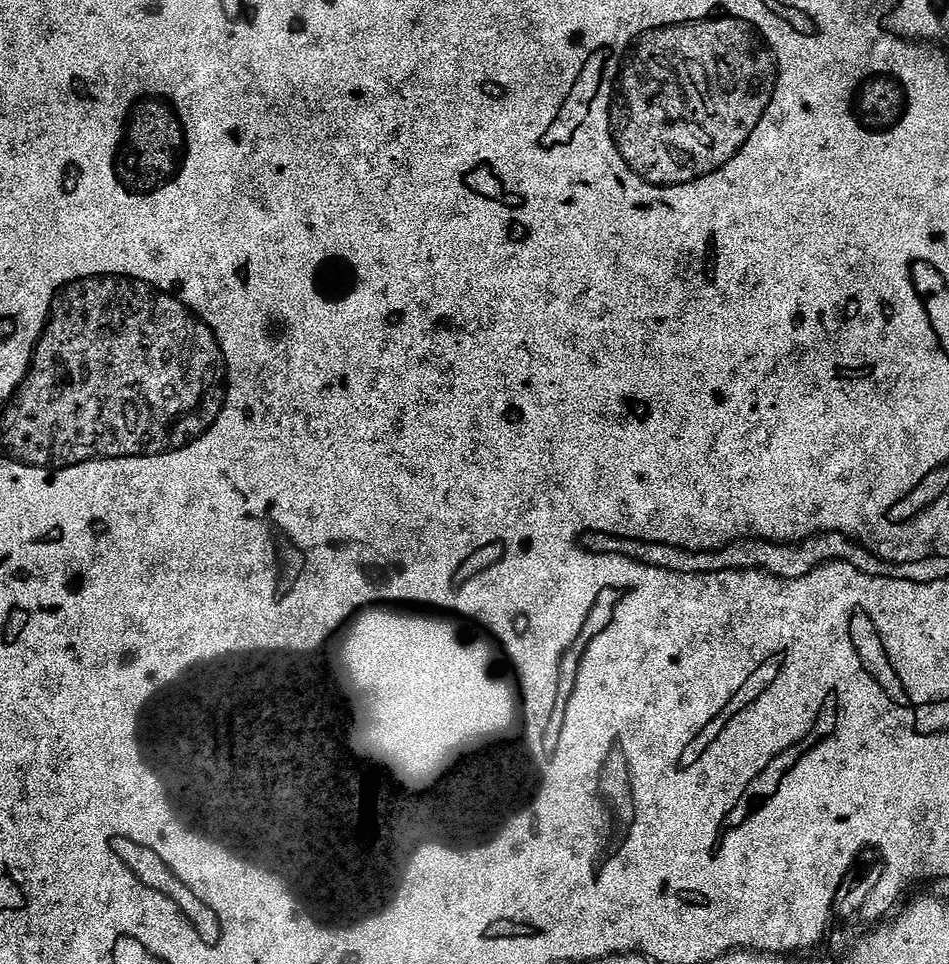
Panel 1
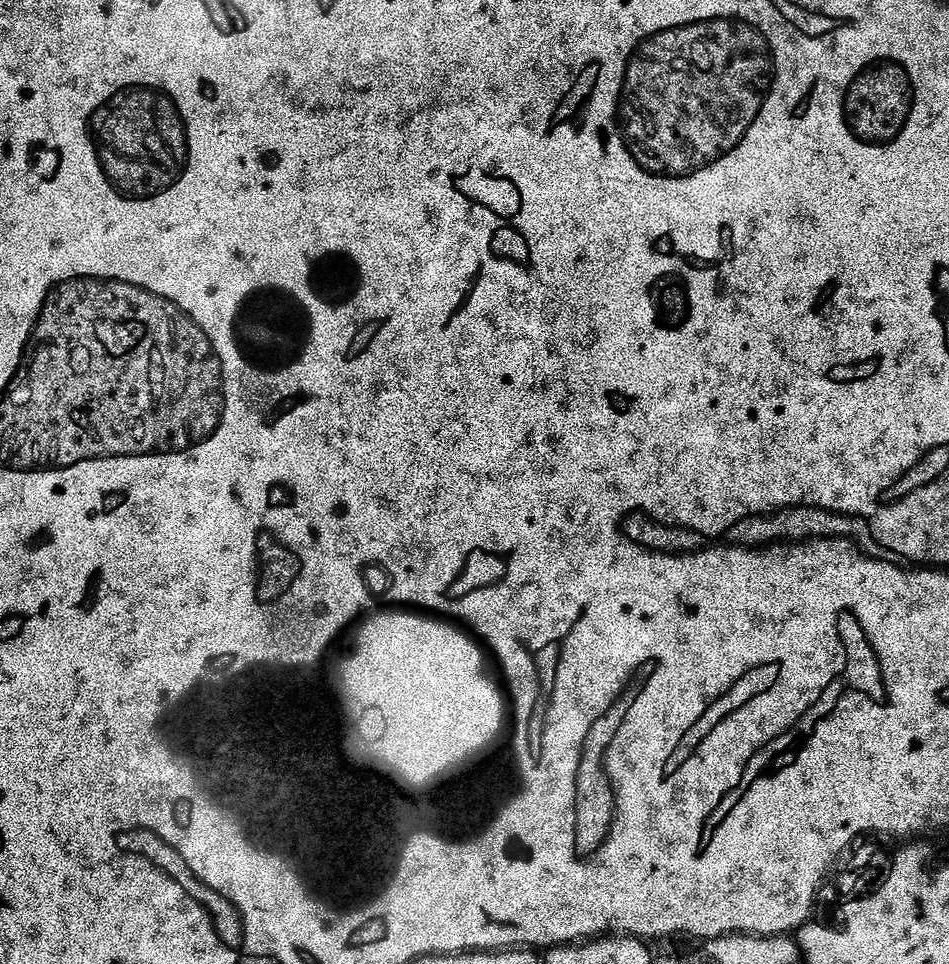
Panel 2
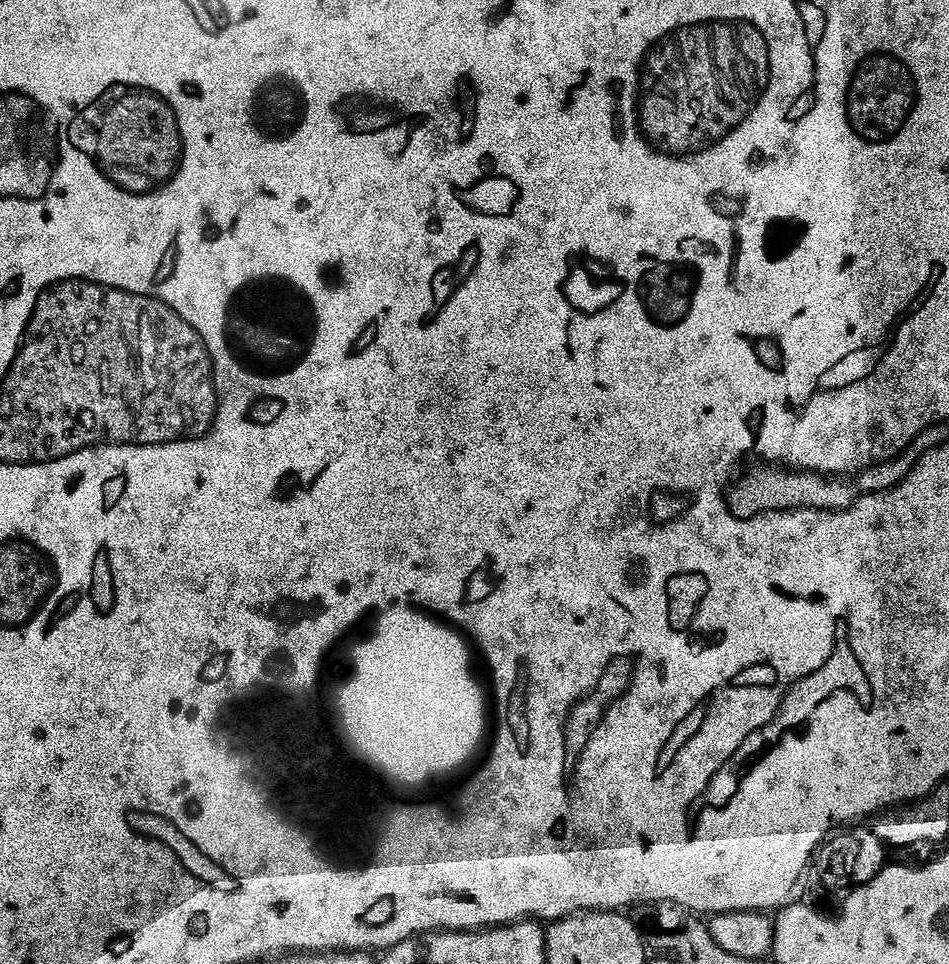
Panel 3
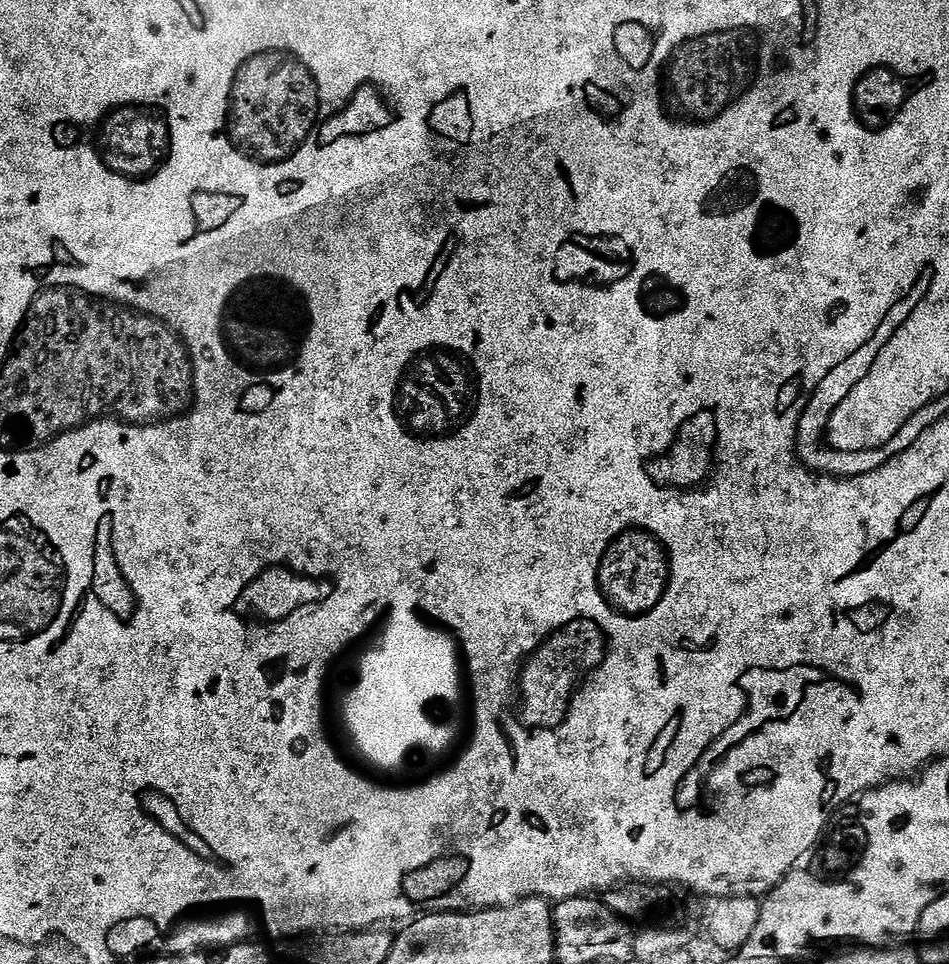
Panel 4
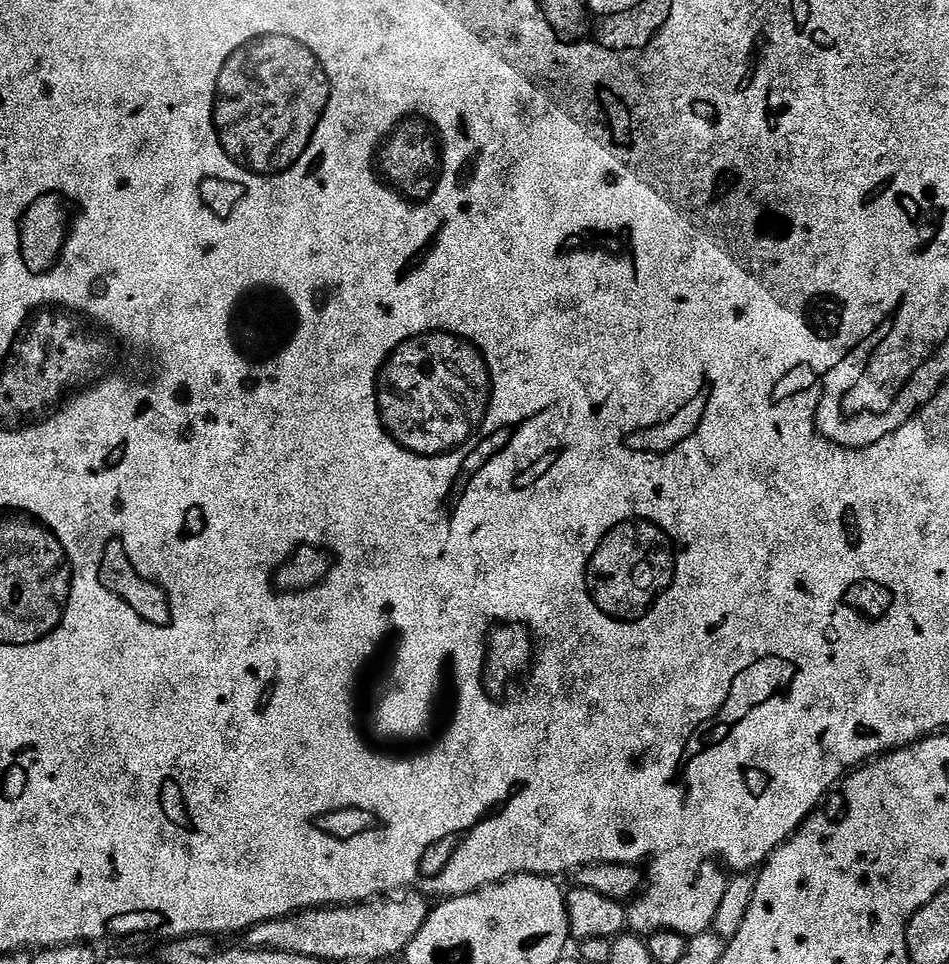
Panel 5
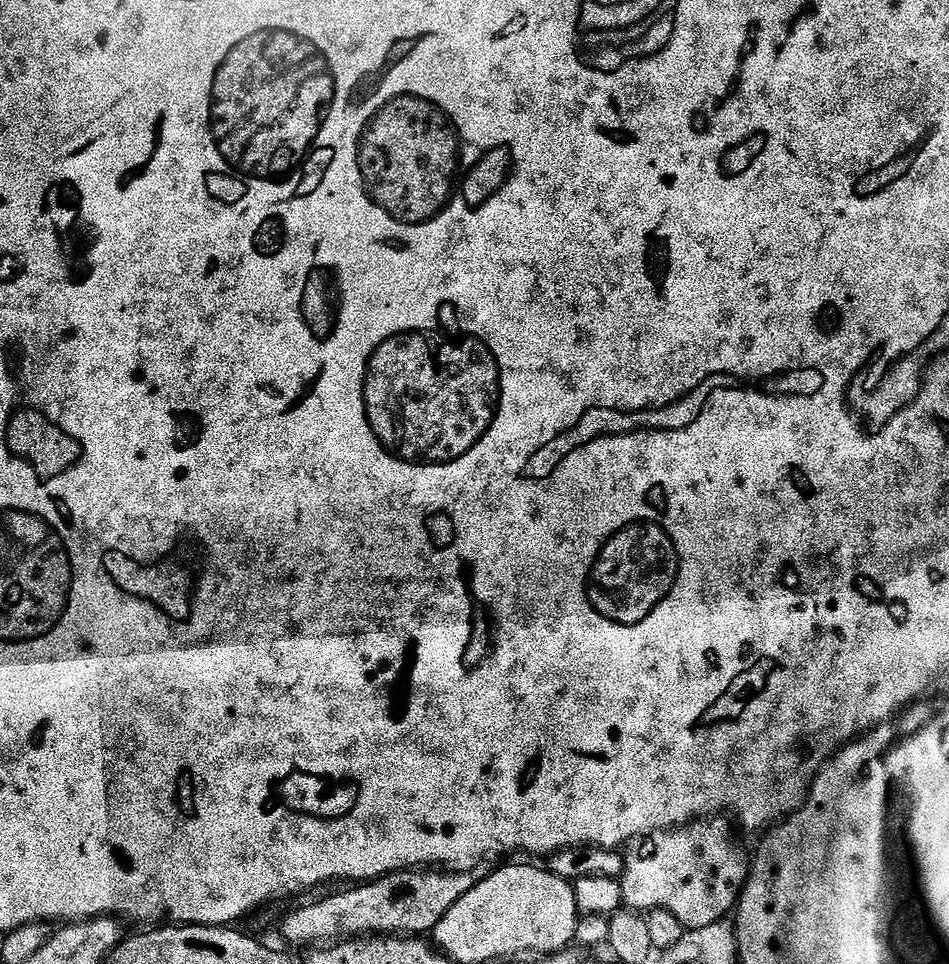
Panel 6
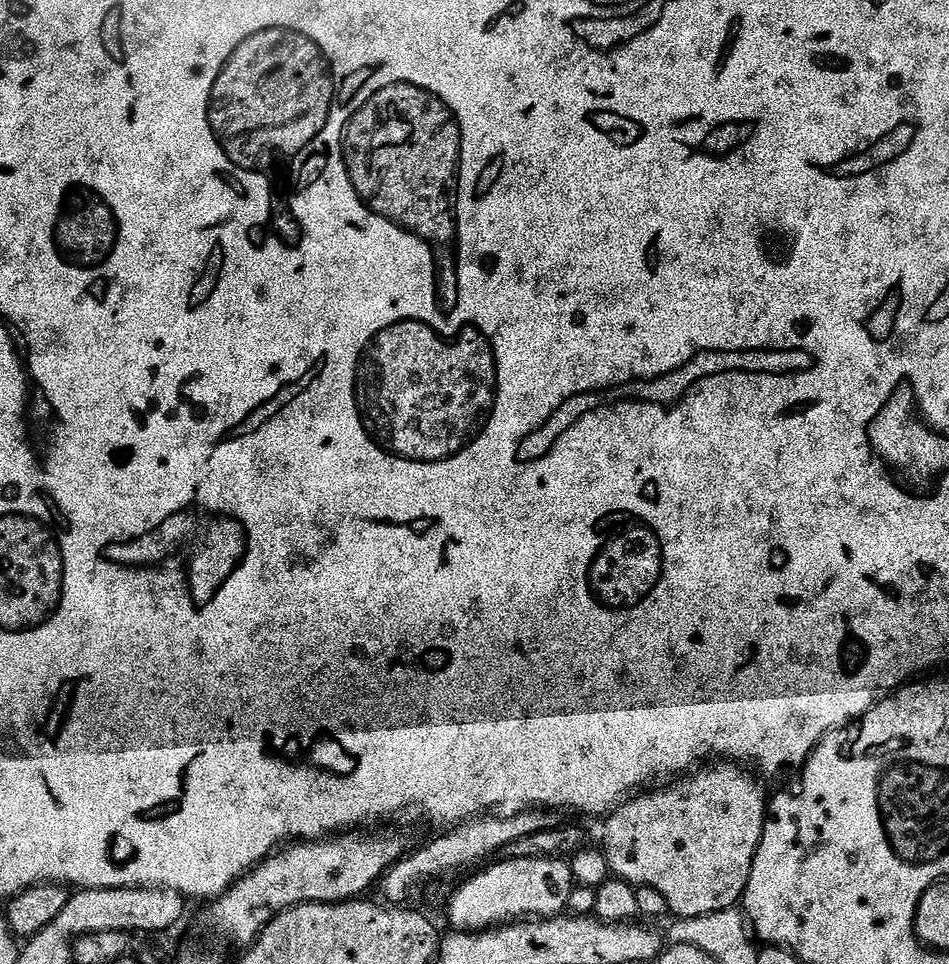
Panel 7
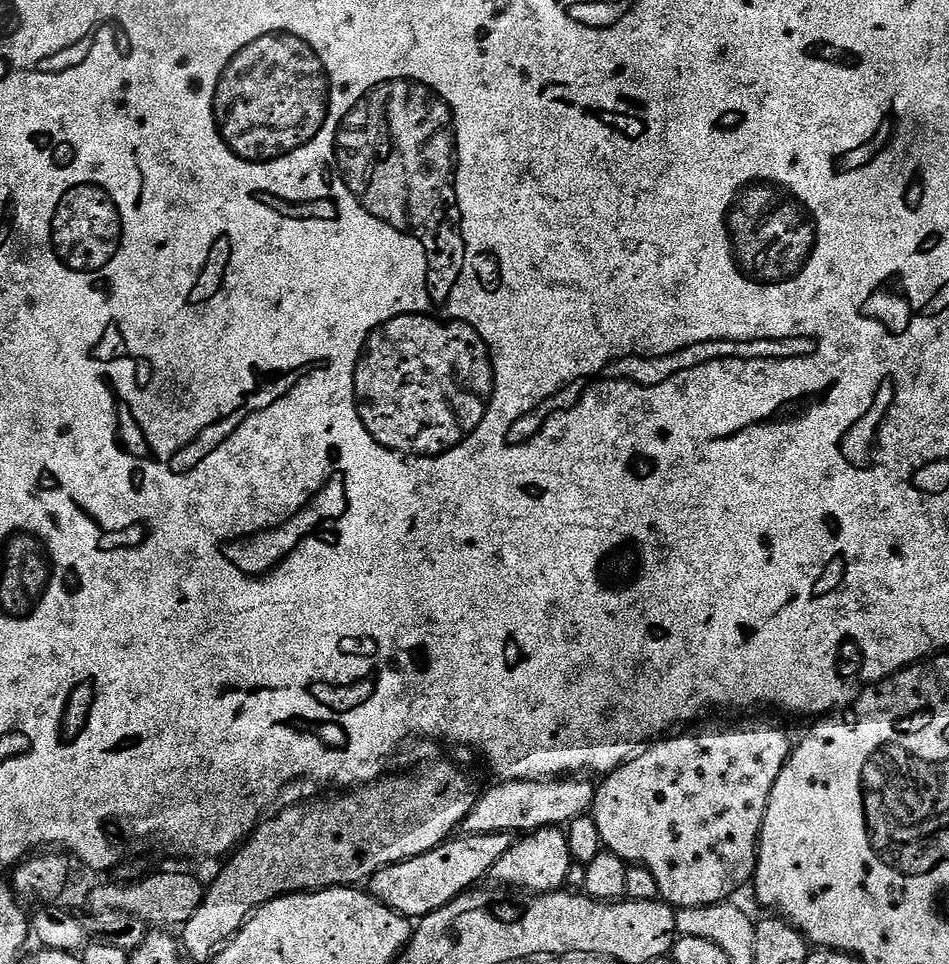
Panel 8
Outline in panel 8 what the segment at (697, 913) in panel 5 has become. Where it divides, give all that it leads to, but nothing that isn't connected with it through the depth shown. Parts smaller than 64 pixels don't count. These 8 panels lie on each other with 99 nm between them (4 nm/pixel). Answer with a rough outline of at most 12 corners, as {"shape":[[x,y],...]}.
{"shape":[[776,724],[668,734],[599,781],[617,861],[676,910],[756,875]]}

